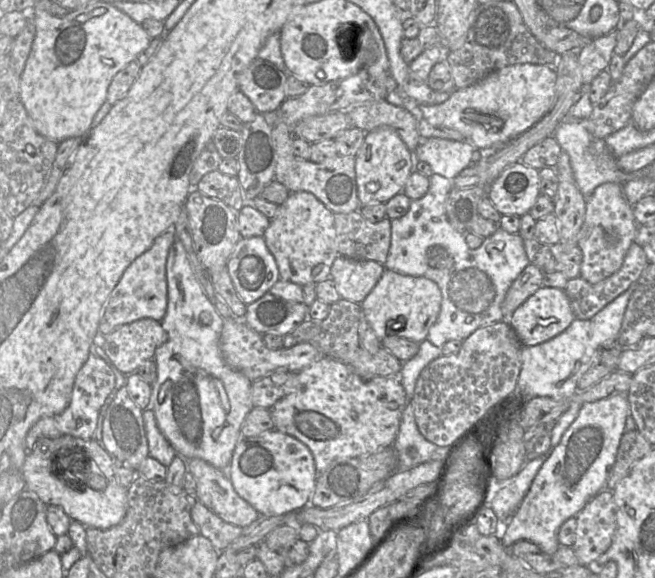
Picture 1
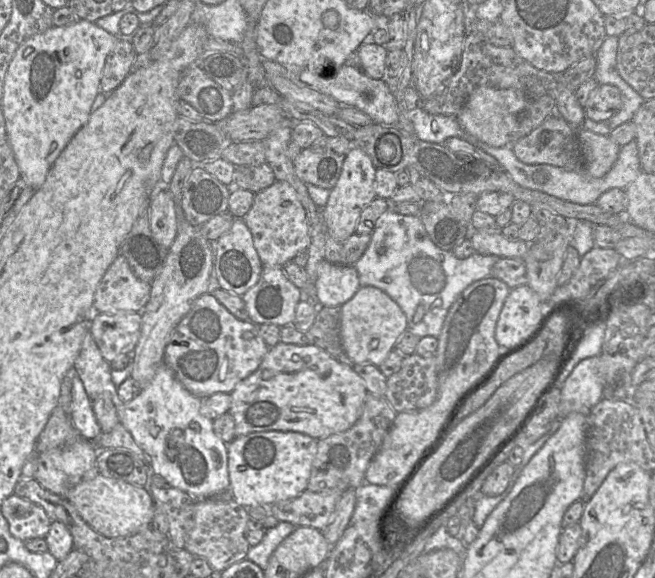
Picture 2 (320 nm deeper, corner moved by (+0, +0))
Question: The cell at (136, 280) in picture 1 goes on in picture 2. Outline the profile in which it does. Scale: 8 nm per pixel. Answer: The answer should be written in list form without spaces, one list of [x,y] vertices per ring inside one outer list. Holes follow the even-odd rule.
[[[117,255],[98,283],[94,312],[142,312],[150,297],[151,283],[138,279],[127,260]]]

